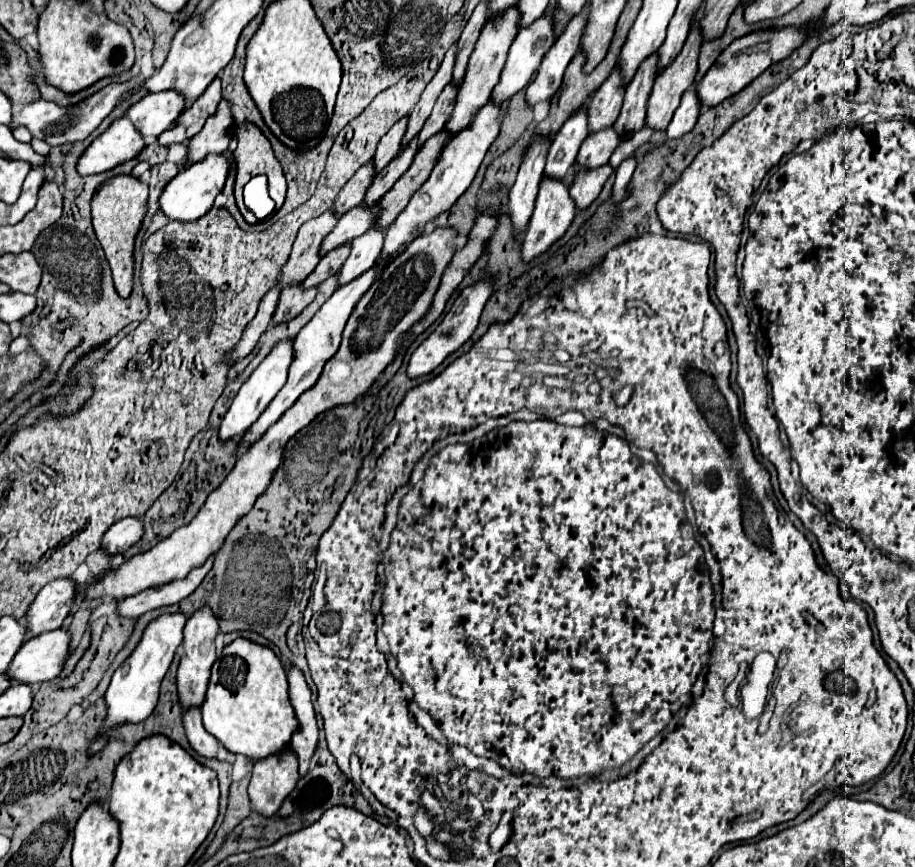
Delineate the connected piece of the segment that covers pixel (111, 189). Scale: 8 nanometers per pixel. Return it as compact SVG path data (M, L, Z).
M118 175L108 179L92 199L92 225L110 263L114 285L120 297L128 297L132 293L134 241L142 227L146 211L148 211L148 185L132 175Z

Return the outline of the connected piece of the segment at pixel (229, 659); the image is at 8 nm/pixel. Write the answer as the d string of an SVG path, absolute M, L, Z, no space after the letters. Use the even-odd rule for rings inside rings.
M236 639L222 649L220 659L212 665L212 677L202 705L202 721L224 749L248 759L278 755L294 731L300 729L288 699L288 679L280 659L262 645L248 639Z

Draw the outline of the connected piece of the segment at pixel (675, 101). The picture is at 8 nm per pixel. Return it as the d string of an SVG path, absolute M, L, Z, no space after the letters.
M694 27L690 31L680 55L654 81L654 89L648 97L646 127L654 129L654 131L666 131L676 107L680 105L684 91L694 85L700 43L702 43L700 31Z

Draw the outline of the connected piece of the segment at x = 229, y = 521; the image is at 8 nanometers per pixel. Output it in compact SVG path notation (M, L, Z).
M434 227L430 233L420 235L416 243L410 243L410 247L384 269L384 275L380 275L372 283L372 287L366 291L360 303L356 303L342 333L342 345L338 353L324 365L324 371L316 387L302 393L300 399L294 403L294 407L288 409L272 427L268 427L266 435L260 437L256 443L252 443L252 449L240 455L240 459L236 461L234 469L228 473L224 483L216 491L212 491L212 495L208 495L204 507L186 527L176 529L168 539L160 541L150 551L132 557L130 561L120 565L120 569L104 573L104 577L98 583L88 587L86 595L88 597L108 595L116 599L122 597L118 603L118 613L122 617L140 617L146 611L174 605L186 599L212 569L214 563L212 553L216 553L222 547L232 527L254 507L258 495L262 495L268 489L272 475L282 463L282 451L286 443L300 429L308 427L320 413L332 407L354 403L382 375L388 363L392 363L398 351L400 335L406 333L430 309L442 273L456 251L456 243L450 243L456 235L458 231L452 231L452 227L446 229Z

